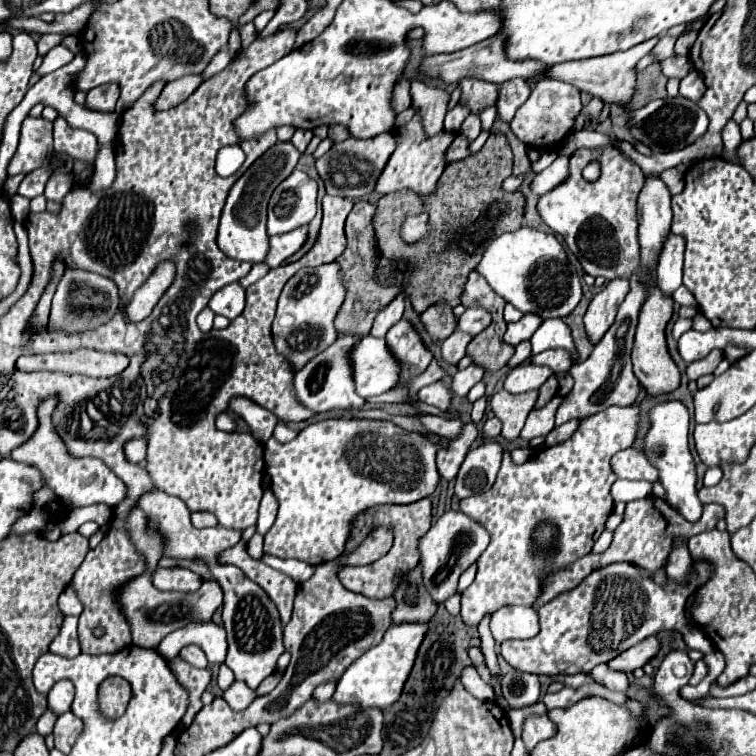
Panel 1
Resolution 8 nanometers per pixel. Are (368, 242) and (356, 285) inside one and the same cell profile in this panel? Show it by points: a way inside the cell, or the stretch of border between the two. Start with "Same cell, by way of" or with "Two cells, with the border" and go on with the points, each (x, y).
Same cell, by way of (367, 264)

